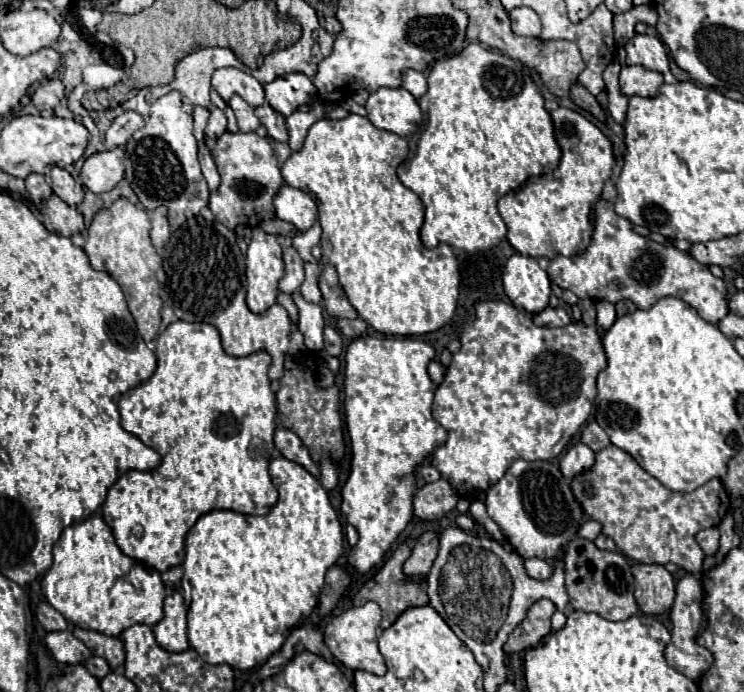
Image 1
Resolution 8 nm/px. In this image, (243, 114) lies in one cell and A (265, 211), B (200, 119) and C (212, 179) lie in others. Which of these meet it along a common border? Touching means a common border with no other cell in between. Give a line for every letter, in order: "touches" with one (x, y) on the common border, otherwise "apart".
A: touches (247, 131)
B: apart
C: apart

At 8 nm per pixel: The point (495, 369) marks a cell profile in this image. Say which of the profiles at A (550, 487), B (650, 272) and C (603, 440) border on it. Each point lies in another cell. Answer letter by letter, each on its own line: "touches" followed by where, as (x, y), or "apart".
A: touches (510, 466)
B: touches (588, 298)
C: touches (583, 424)

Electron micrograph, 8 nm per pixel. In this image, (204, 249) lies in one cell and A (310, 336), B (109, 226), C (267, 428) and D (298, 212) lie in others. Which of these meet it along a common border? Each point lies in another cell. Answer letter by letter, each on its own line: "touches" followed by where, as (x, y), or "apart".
A: touches (302, 337)
B: touches (162, 261)
C: touches (224, 348)
D: apart

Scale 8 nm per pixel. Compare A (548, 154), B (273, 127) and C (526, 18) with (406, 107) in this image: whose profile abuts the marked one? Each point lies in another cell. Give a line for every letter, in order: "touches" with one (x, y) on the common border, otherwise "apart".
A: touches (421, 121)
B: apart
C: apart

